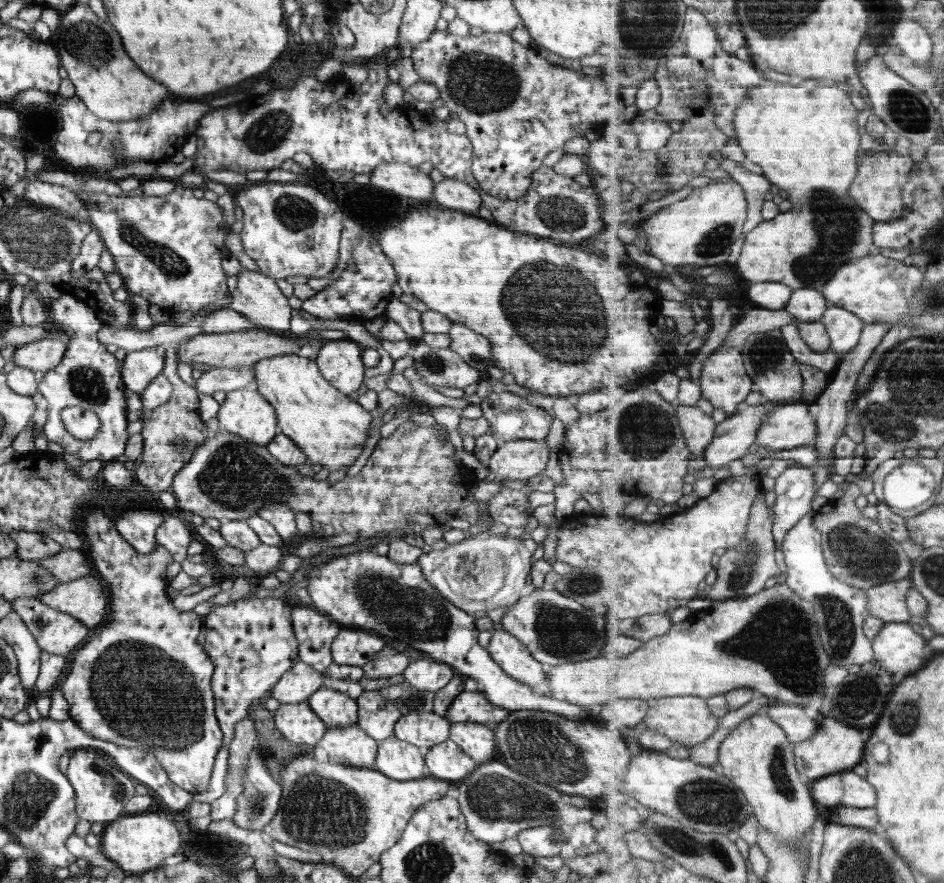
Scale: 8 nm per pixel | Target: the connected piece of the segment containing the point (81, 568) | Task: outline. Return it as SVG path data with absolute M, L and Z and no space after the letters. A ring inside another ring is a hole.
M62 550L39 562L59 584L73 582L92 573L92 567L82 550Z

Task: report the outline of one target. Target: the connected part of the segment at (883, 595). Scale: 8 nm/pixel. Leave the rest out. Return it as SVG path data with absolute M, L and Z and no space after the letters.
M912 577L869 588L871 611L888 622L910 623L914 613L909 605L910 591L915 587Z

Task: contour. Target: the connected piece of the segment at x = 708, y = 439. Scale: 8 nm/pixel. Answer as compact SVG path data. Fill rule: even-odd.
M678 403L678 408L692 450L696 456L704 455L716 438L719 423L698 406Z

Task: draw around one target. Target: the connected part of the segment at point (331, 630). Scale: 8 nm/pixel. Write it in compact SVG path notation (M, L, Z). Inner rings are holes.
M308 604L292 608L291 623L300 661L322 673L333 663L332 642L342 627Z

